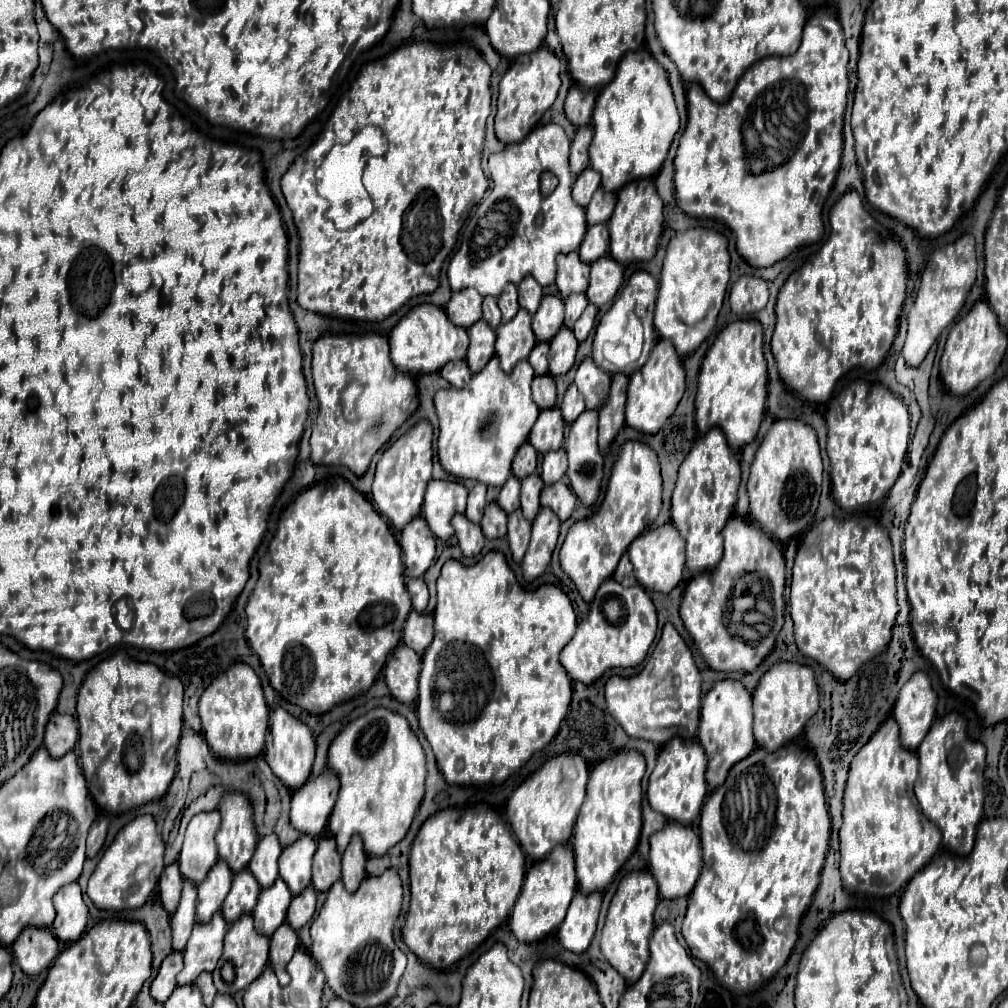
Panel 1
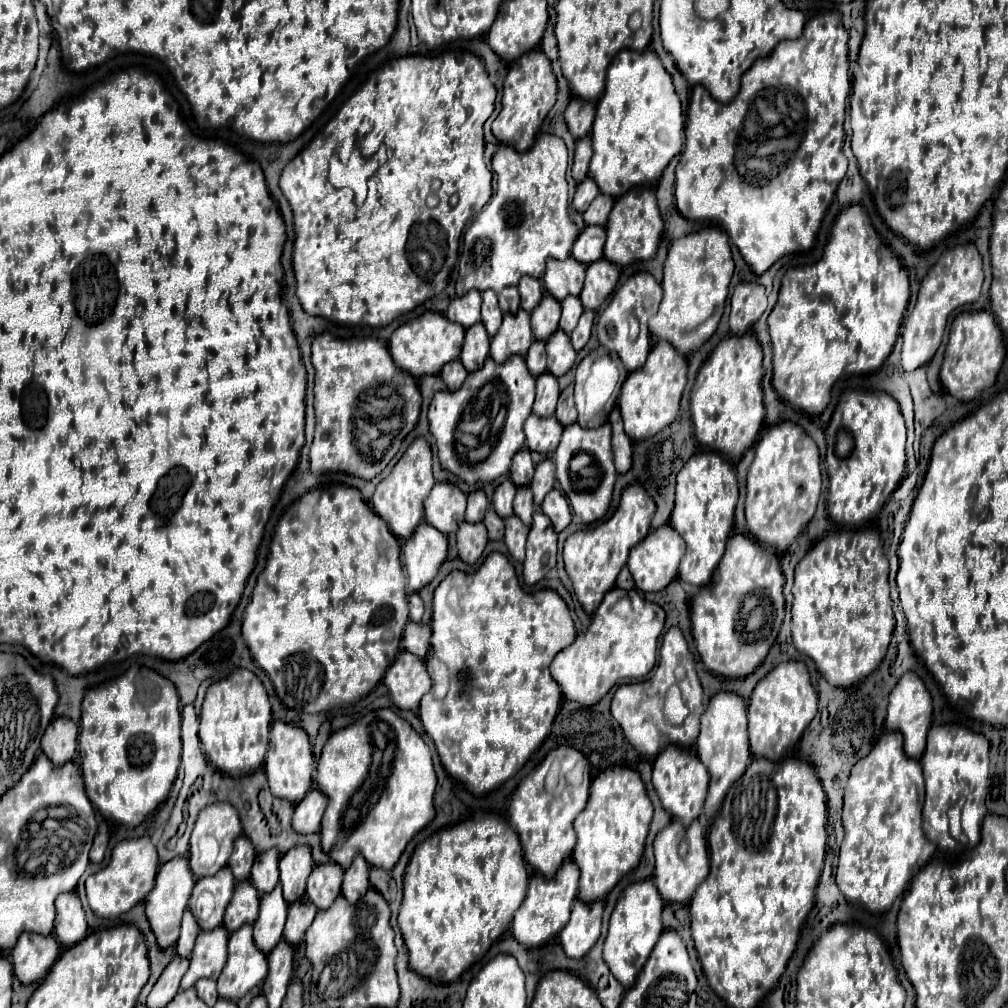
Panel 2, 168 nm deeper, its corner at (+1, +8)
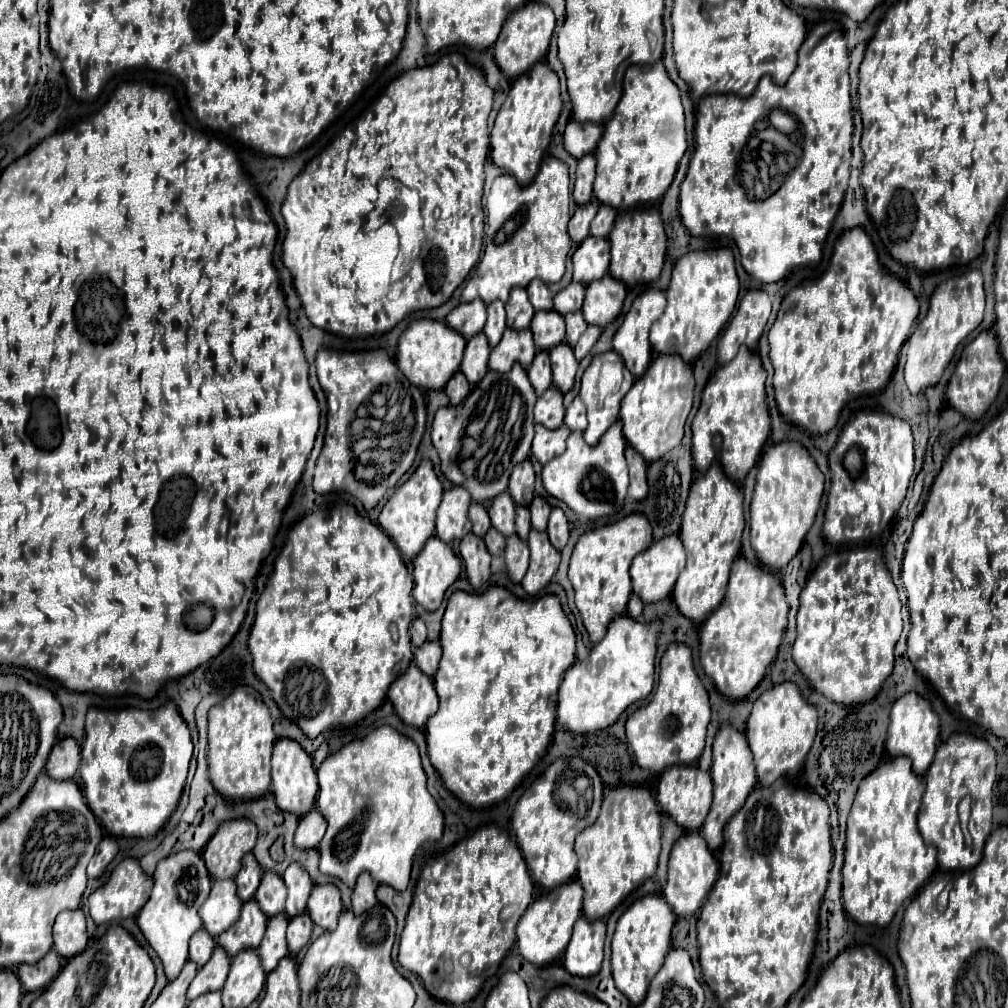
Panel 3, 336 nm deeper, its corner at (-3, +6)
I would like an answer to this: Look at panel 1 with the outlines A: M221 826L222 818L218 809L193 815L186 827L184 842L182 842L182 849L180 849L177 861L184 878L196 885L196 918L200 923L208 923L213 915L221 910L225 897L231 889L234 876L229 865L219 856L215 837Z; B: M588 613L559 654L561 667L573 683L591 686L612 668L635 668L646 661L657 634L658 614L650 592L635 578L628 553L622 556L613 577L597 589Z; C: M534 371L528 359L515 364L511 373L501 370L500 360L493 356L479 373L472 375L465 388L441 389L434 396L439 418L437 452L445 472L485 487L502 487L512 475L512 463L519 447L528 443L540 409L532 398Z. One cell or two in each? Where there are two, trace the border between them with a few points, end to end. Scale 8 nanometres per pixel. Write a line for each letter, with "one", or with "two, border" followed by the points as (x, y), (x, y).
A: two, border (220, 859), (208, 871), (204, 880), (196, 885)
B: two, border (612, 579), (625, 586), (637, 583)
C: one

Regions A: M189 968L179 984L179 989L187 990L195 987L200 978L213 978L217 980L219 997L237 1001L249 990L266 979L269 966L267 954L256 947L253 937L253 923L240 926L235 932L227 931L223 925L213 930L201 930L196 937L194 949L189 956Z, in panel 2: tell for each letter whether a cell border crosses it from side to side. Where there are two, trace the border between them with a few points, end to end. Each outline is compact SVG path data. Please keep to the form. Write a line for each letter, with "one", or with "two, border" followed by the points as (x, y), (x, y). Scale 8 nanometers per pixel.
A: two, border (231, 932), (227, 939), (224, 965), (217, 979)

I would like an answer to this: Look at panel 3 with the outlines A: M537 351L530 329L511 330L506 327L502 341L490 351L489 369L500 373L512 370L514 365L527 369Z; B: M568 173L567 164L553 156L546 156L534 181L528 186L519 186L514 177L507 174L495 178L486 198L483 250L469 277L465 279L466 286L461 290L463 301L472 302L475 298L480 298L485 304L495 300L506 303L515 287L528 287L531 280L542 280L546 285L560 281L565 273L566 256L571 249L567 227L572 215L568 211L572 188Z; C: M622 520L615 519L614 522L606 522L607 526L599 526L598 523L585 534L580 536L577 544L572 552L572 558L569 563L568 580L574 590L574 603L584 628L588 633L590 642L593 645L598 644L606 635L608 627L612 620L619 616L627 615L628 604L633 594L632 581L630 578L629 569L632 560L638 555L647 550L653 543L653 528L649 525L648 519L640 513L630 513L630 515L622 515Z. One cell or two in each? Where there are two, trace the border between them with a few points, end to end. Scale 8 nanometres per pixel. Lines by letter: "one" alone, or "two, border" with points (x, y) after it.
A: one
B: one
C: one

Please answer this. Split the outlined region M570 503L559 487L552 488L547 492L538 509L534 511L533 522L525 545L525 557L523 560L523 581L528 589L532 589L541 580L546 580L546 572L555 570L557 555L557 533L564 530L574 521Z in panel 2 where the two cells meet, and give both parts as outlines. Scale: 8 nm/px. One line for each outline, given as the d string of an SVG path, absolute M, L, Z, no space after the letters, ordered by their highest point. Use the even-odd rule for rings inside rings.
M559 487L552 488L550 492L547 492L538 508L545 516L548 516L557 533L575 520L570 503L564 495L564 491Z
M536 509L530 533L525 545L523 560L523 581L532 589L541 580L546 580L546 572L555 570L557 555L557 532L554 531L548 516Z

